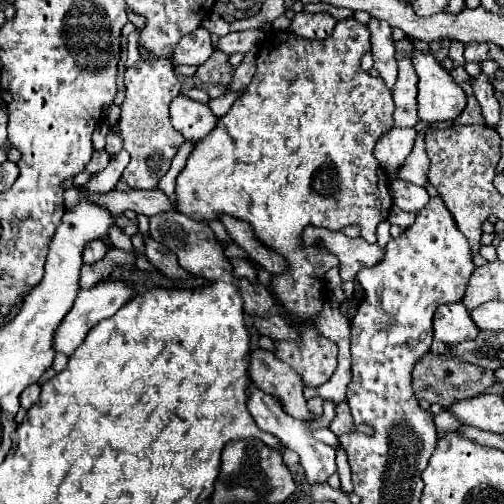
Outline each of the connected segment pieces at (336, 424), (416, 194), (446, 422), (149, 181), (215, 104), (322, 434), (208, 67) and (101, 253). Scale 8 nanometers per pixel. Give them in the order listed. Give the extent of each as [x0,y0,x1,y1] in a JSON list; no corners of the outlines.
[[329,400,351,434],[389,180,429,212],[435,410,463,434],[119,60,185,188],[209,92,241,116],[313,428,339,450],[197,52,233,86],[83,240,107,264]]

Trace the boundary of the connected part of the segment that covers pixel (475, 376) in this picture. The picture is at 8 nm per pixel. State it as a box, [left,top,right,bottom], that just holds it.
[413,352,495,408]

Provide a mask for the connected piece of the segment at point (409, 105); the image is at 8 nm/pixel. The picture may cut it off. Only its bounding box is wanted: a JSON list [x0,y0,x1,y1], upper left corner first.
[393,52,419,128]

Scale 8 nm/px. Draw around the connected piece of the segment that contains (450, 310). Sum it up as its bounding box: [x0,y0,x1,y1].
[433,304,479,344]

